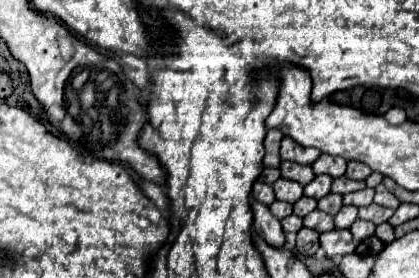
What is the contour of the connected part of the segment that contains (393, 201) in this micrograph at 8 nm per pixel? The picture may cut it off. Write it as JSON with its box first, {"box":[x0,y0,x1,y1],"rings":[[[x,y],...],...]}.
{"box":[375,184,399,208],"rings":[[[379,184],[377,188],[375,188],[375,202],[377,204],[381,204],[381,206],[387,206],[387,208],[399,208],[399,200],[393,196],[393,192],[389,192],[387,188],[385,188],[385,184]]]}

